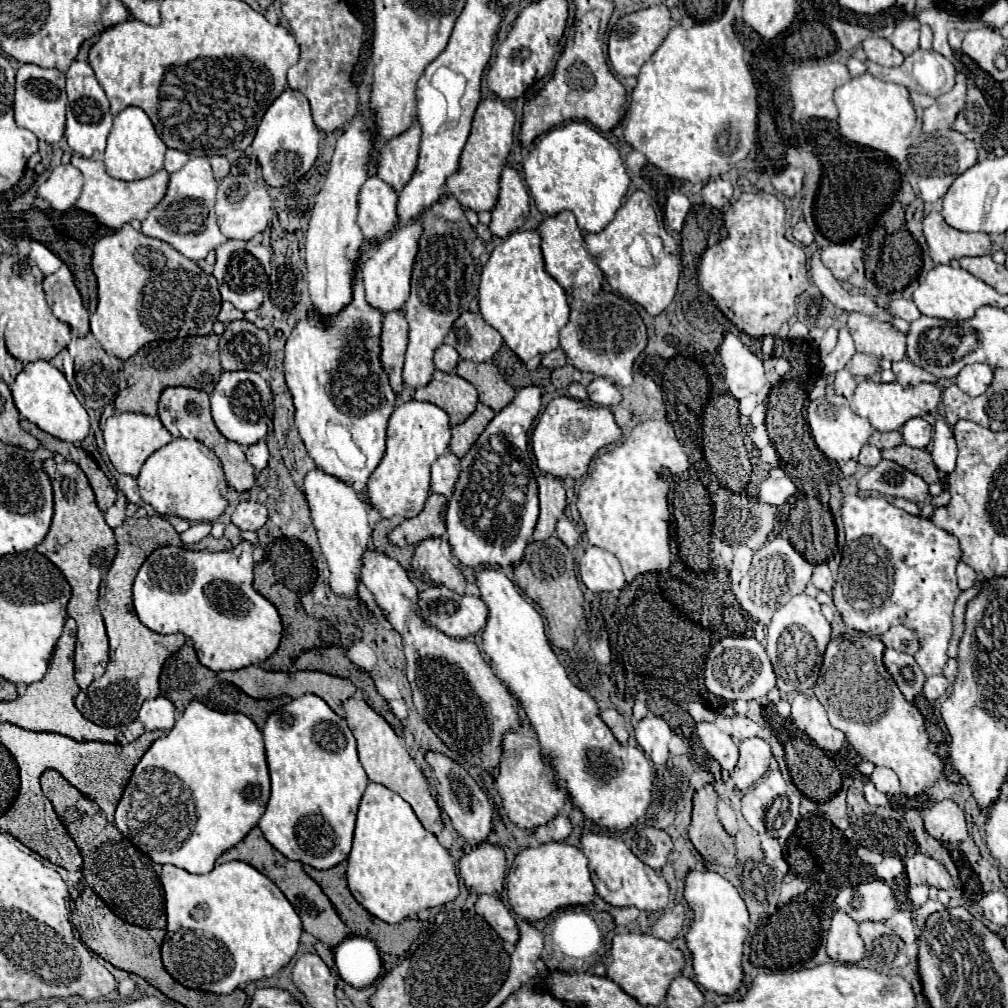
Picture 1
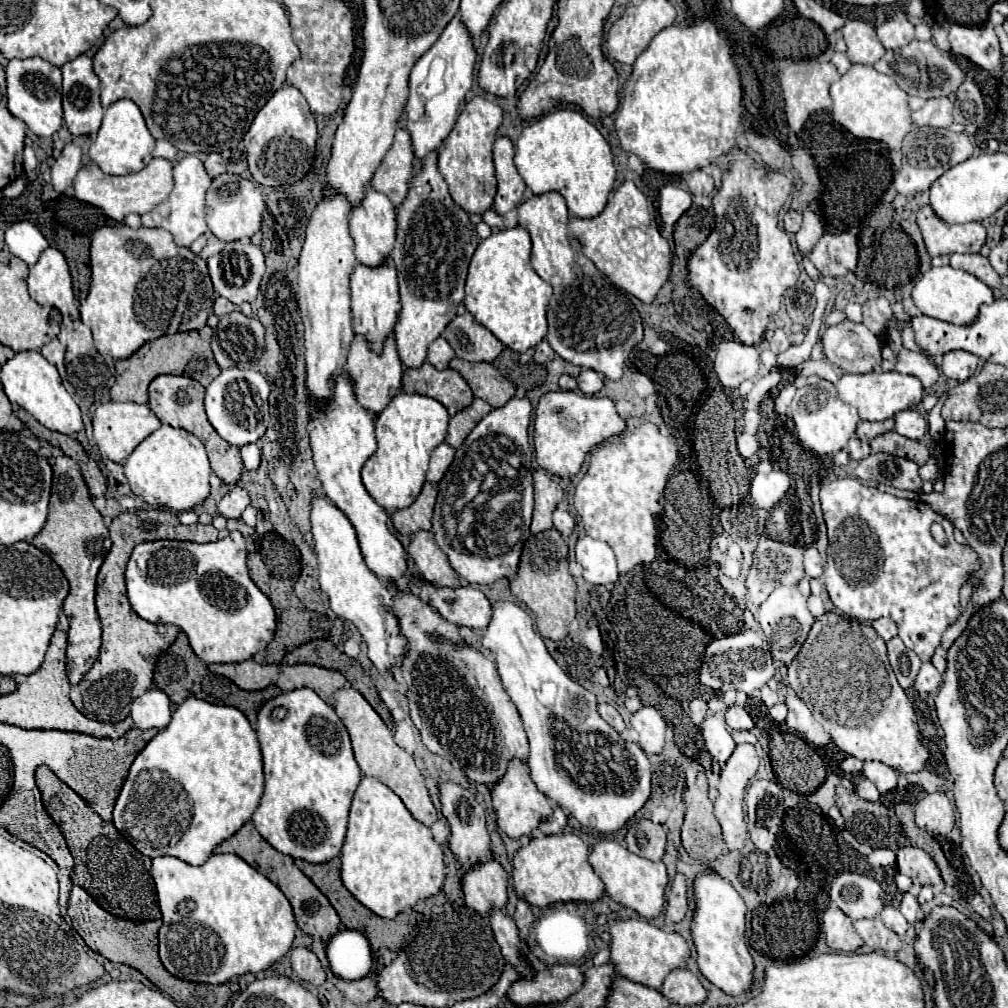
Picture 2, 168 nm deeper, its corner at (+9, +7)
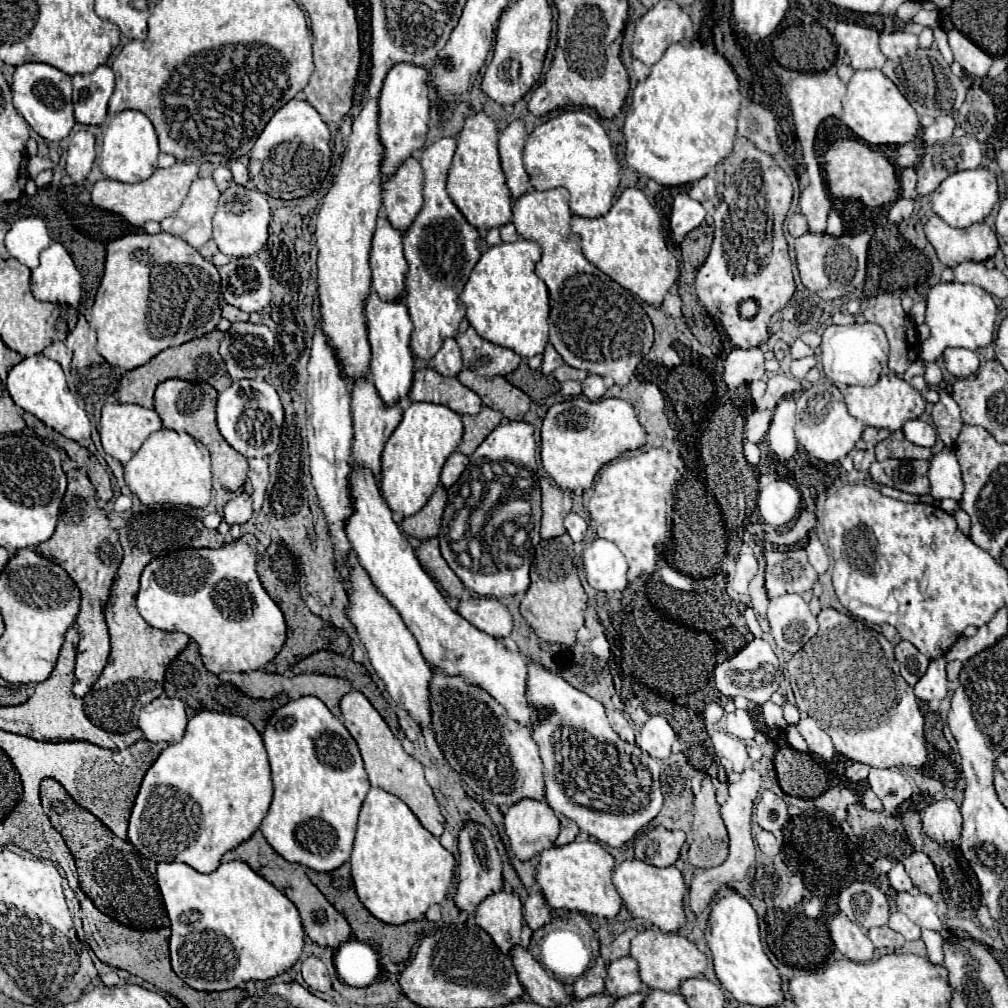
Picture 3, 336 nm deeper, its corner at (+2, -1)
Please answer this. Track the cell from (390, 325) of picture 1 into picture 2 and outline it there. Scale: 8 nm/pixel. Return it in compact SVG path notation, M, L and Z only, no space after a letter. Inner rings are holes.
M355 335L355 339L351 341L351 351L347 355L347 371L353 379L355 385L355 395L357 401L373 411L373 413L381 413L387 403L401 393L401 377L403 377L403 367L397 355L397 347L395 347L395 339L393 335L387 335L387 339L383 341L383 349L381 351L373 351L371 343L367 343L367 339L363 335Z

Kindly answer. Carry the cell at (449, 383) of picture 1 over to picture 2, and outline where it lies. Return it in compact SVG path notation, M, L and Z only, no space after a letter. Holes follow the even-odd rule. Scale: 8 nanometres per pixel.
M423 363L419 369L405 369L403 391L419 393L437 399L453 417L473 401L473 393L467 381L453 369L435 369L431 363Z

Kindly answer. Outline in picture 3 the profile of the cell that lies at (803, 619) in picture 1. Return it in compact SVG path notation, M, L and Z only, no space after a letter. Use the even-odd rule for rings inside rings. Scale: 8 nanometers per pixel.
M786 593L770 599L768 623L776 645L786 653L796 653L818 631L816 617L810 613L808 603L800 595Z

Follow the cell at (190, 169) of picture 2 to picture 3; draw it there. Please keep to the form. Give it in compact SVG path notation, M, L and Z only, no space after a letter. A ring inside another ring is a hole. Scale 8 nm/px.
M198 177L184 205L172 215L160 221L162 231L172 233L188 241L194 249L200 249L212 239L212 217L218 205L220 191L212 177Z

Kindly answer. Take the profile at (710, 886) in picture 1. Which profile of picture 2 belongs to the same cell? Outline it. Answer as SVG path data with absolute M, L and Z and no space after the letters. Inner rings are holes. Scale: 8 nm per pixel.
M713 871L699 873L693 881L695 913L691 921L691 937L697 951L697 965L701 975L715 987L729 995L749 991L753 981L753 959L745 943L745 903L741 895Z

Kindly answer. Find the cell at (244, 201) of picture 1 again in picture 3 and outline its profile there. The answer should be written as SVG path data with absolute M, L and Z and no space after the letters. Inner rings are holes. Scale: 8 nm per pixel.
M232 185L220 195L218 211L214 215L214 241L224 255L230 257L250 257L256 255L268 241L268 223L270 223L270 205L268 195L260 191L246 189L242 185Z

